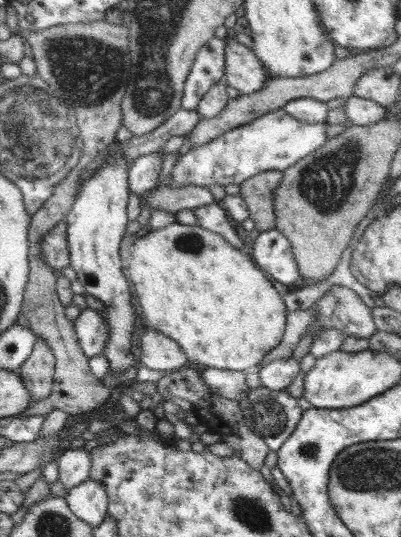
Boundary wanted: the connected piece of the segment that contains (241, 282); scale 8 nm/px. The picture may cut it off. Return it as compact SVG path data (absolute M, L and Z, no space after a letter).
M177 222L157 231L150 230L131 246L123 266L134 284L145 327L171 338L195 367L235 372L256 370L283 339L287 321L283 291L274 287L271 278L254 264L249 254L241 253L221 236L198 225L184 226Z

